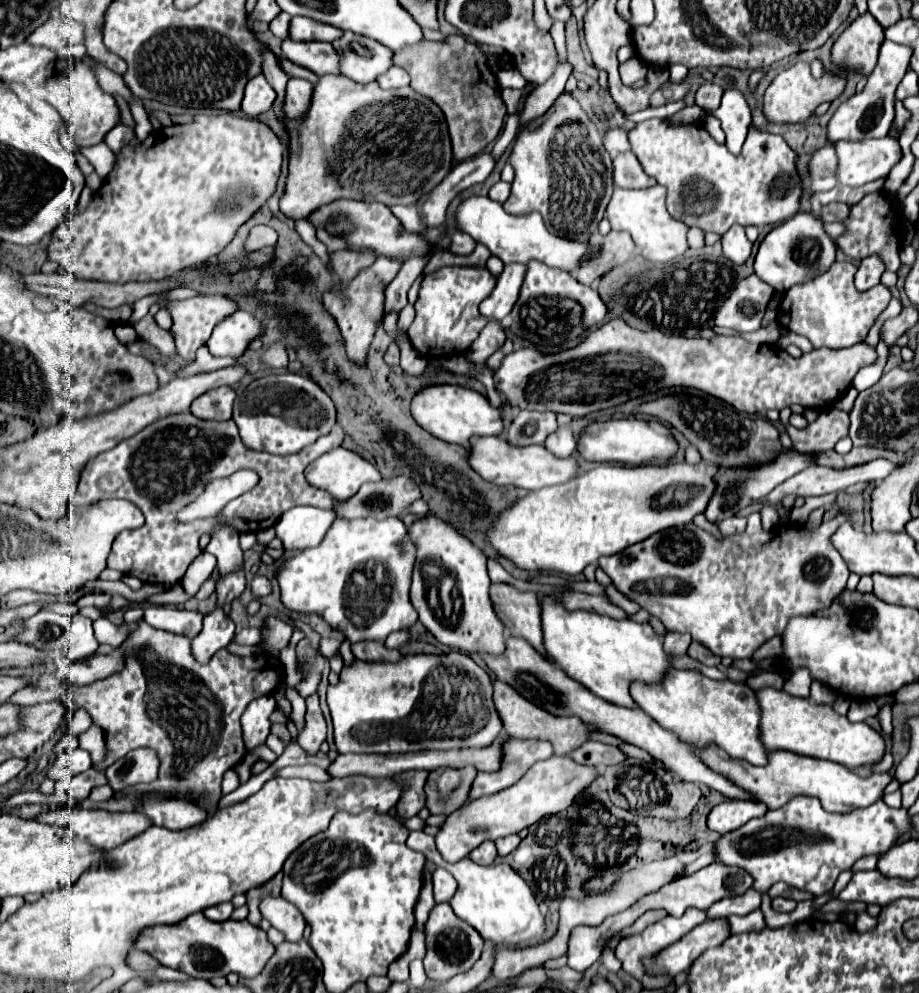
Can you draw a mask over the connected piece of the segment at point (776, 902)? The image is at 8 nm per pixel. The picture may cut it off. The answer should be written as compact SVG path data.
M773 898L773 902L771 902L771 906L773 906L773 910L777 910L777 912L791 912L791 910L795 910L795 906L797 906L797 902L795 900L789 900L789 898Z

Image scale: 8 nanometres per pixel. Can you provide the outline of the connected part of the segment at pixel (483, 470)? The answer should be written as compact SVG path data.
M489 436L481 440L473 440L469 464L475 472L479 472L485 480L499 486L515 486L523 490L541 490L545 486L557 486L573 480L577 476L577 458L557 458L545 446L525 446L513 448L505 440L505 436Z

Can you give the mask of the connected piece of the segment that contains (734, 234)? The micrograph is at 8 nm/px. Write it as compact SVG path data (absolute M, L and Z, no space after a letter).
M735 224L729 228L729 232L723 234L723 256L737 262L737 264L743 264L749 254L751 254L751 248L753 244L749 242L749 238L745 236L745 228Z

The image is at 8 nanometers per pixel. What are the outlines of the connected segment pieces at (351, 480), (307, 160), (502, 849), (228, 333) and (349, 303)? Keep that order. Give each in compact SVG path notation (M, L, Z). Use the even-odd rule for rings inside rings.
M335 448L319 456L309 464L309 468L305 468L305 478L315 488L327 490L337 502L345 502L355 496L367 482L383 480L373 462L345 448Z
M319 76L311 104L303 122L285 116L291 134L291 156L285 190L279 198L281 212L291 220L307 218L313 210L333 200L349 198L363 202L381 202L385 206L415 204L419 196L431 192L451 170L451 140L443 112L425 96L417 96L409 86L401 90L381 90L377 82L359 84L347 76Z
M513 834L513 836L505 836L505 838L495 840L495 846L497 846L499 856L507 856L507 854L511 854L511 852L519 846L519 842L521 842L521 838L519 838L517 834Z
M237 310L235 314L227 316L215 326L213 338L209 340L207 348L213 356L241 358L249 340L257 338L257 334L259 334L257 320L249 312Z
M385 258L375 260L373 266L361 270L357 274L357 278L347 288L343 288L339 294L329 292L323 296L323 304L325 304L327 312L331 316L335 316L335 320L341 328L341 334L345 336L347 352L349 352L349 356L353 356L353 360L357 360L357 364L365 362L365 352L369 350L377 322L381 320L381 304L383 304L385 284L389 284L389 280L393 280L393 276L399 272L399 268L401 268L401 262L395 262L395 260L391 262Z

